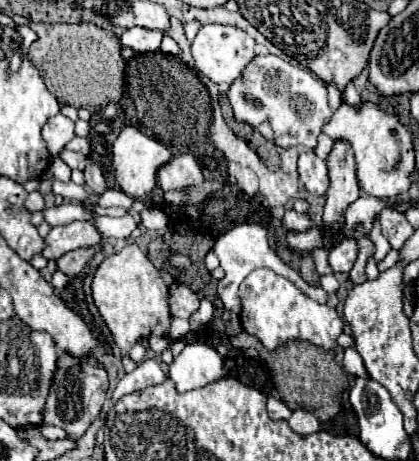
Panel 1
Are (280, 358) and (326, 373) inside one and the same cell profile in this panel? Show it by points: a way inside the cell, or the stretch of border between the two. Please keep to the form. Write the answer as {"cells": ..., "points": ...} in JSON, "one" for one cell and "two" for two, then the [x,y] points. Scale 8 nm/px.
{"cells":"one","points":[[304,371]]}

